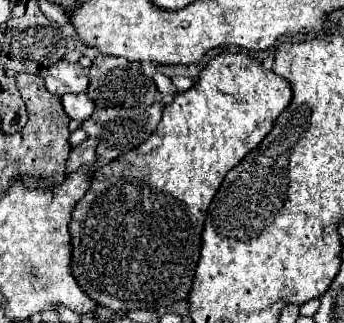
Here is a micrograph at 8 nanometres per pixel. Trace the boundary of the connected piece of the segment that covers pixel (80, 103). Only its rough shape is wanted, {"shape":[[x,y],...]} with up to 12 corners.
{"shape":[[86,93],[64,95],[62,105],[70,119],[88,119],[94,103]]}

